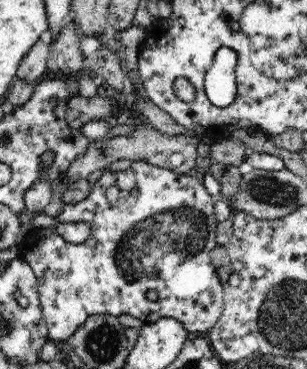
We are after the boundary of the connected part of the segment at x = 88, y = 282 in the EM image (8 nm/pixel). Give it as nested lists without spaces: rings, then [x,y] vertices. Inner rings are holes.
[[[145,161],[134,162],[130,168],[123,172],[104,171],[101,176],[95,177],[93,190],[88,197],[74,204],[64,204],[62,210],[57,216],[53,216],[55,222],[47,228],[42,226],[33,227],[27,235],[23,236],[19,241],[18,259],[29,264],[33,273],[38,280],[38,291],[40,294],[41,308],[43,311],[44,320],[48,328],[48,333],[51,340],[68,340],[74,333],[76,328],[79,328],[88,316],[96,314],[111,314],[113,316],[121,316],[121,314],[130,314],[147,325],[157,322],[161,318],[175,318],[181,322],[181,326],[189,332],[199,332],[205,334],[209,329],[214,327],[214,324],[219,320],[224,309],[224,286],[220,276],[216,273],[215,267],[210,264],[211,252],[216,248],[215,226],[216,219],[213,213],[214,197],[209,194],[204,188],[202,180],[197,176],[197,173],[180,174],[166,170],[165,168],[157,168]],[[88,222],[92,224],[93,234],[88,241],[84,243],[69,243],[64,240],[61,234],[57,232],[56,226],[59,223],[79,223]],[[154,290],[157,292],[157,298],[151,300],[147,297],[147,293]]]

